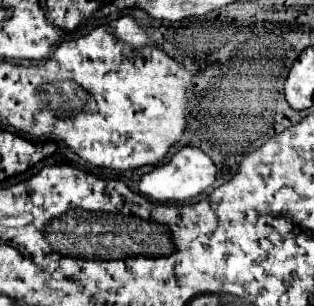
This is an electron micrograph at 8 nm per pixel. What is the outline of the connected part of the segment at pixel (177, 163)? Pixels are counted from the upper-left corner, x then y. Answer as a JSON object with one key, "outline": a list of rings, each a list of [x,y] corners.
{"outline":[[[182,147],[168,163],[154,167],[140,179],[140,193],[152,197],[154,201],[186,201],[212,187],[214,181],[216,181],[216,167],[212,159],[200,149]]]}

